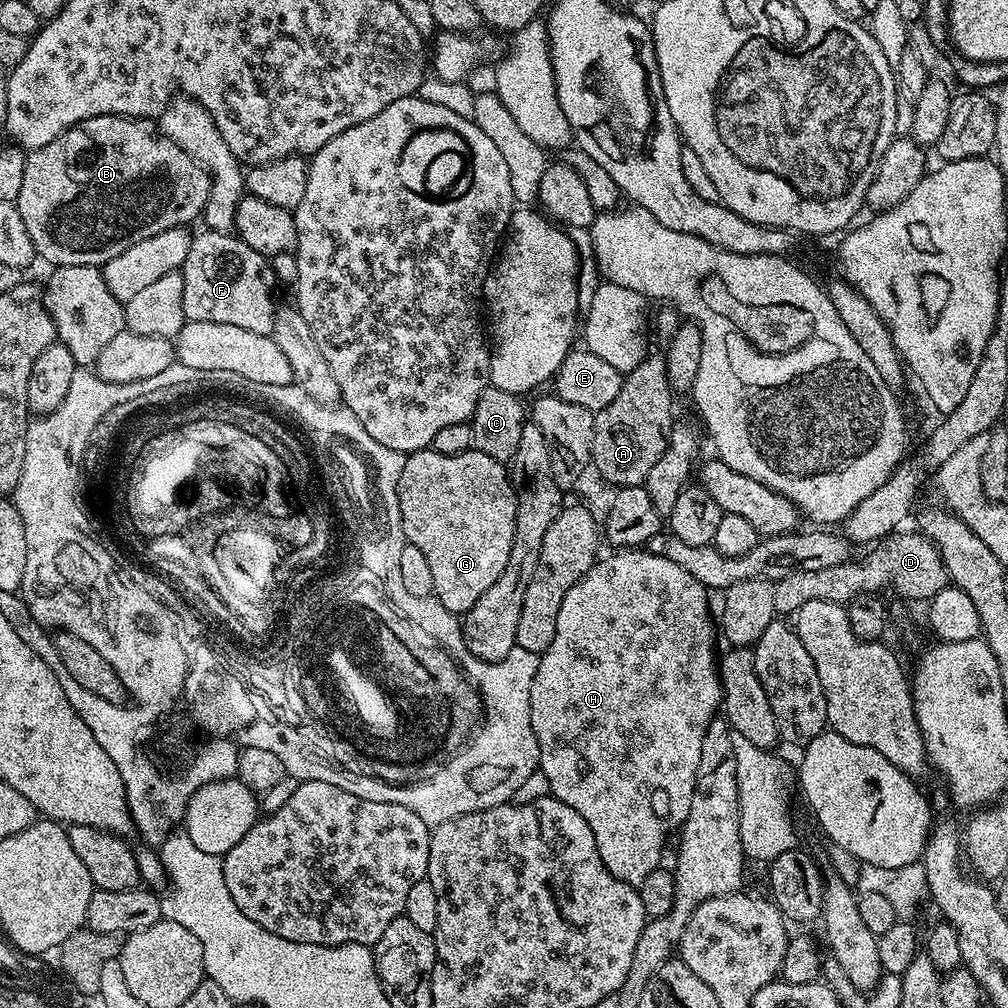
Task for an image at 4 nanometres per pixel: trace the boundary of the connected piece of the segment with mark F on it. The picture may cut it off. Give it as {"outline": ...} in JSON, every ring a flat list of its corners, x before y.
{"outline":[[200,230,200,233,197,231,192,237,190,254,186,254,182,271,182,306,185,321,222,322,226,326,242,326,242,330,271,336,278,307,277,301,272,301,272,288,277,287,276,275,272,272,271,263,262,254,258,254,258,250,250,250,246,242,225,232]]}

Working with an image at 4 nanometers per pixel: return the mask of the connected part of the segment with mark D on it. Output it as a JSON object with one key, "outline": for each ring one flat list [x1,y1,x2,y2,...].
{"outline":[[918,530,912,532,897,531,879,541,864,557,853,558,847,564,826,566,826,570,798,570,788,572,786,578,775,581,774,606,777,613,794,614,806,602,834,602,847,605,858,594,875,592,884,594,887,588,893,588,896,596,903,601,921,600,927,602,938,590,949,587,948,571,944,568,938,550]]}

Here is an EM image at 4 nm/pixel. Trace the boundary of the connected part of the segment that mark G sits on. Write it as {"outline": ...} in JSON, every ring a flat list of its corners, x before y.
{"outline":[[431,450,411,453,407,457,405,466,402,469,402,476,398,480,397,486,398,506,401,508,402,530,407,543,418,546,418,550,422,550,426,562,430,566,430,574,434,578,434,586,432,591,437,600,446,606,448,612,463,614,470,610,470,606,474,606,474,602,478,602,478,598,482,598,482,594,486,594,486,590,490,590,490,586,494,586,494,582,498,582,498,574,502,574,502,570,506,570,506,562,510,559,510,546,514,546,514,522,516,521,516,495,512,489,512,478,509,469,505,467,501,461,490,458,486,454,477,452,463,452,462,454,438,454]]}

